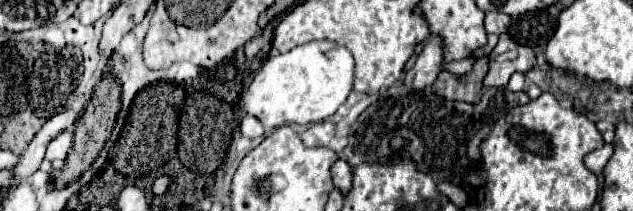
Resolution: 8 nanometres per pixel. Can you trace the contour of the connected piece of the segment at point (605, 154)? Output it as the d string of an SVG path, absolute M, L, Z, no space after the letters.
M603 145L601 149L595 149L595 151L591 151L591 153L585 157L585 165L587 165L587 169L591 169L595 175L599 175L599 173L603 173L605 163L611 159L611 155L613 155L613 145Z

